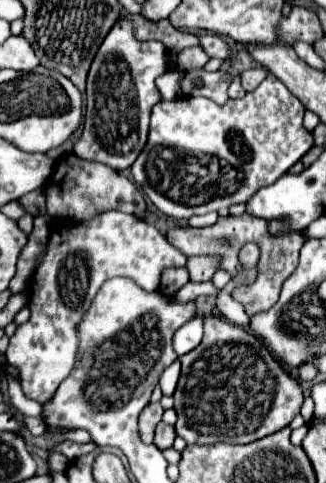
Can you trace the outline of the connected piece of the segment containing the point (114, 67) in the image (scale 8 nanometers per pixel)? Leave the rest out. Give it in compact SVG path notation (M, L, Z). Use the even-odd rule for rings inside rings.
M121 18L113 30L103 40L97 56L91 62L89 74L87 74L87 112L83 122L83 132L79 140L73 146L73 152L85 160L97 160L103 162L115 170L127 170L139 152L143 150L147 142L149 132L149 114L151 108L161 100L161 94L155 86L155 78L167 72L165 64L165 46L161 42L137 42L133 38L133 26L129 20Z

